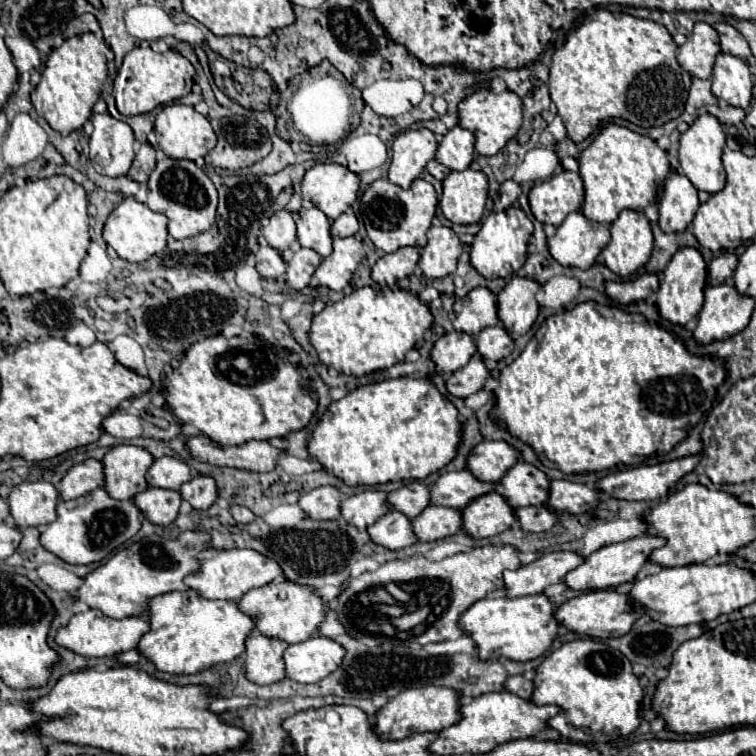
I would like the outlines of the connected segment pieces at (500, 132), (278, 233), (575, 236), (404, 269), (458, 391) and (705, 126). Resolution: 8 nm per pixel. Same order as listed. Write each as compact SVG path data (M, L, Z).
M481 88L459 104L459 126L475 134L475 150L481 156L495 156L519 132L521 110L523 110L523 104L517 94L509 90L505 90L503 94L493 94L491 90Z
M275 212L269 220L269 224L263 228L263 238L267 240L269 246L273 246L275 250L283 252L287 250L297 238L295 238L295 220L291 216L291 212Z
M573 212L557 228L557 234L549 238L549 252L565 268L575 266L587 270L595 264L595 258L609 240L611 234L607 226L591 222L581 212Z
M413 246L407 248L399 248L393 254L385 254L383 258L379 258L373 266L373 274L371 278L379 284L379 286L395 286L399 280L407 278L413 274L415 266L419 262L419 250Z
M471 356L471 360L463 368L447 376L447 390L455 398L467 398L473 392L481 390L487 378L489 370L485 368L485 362L479 362L479 358Z
M701 114L695 124L689 126L685 134L681 134L681 148L679 148L679 164L683 174L691 180L691 184L707 194L717 194L725 186L725 170L721 164L721 154L725 148L725 132L719 120L711 114Z

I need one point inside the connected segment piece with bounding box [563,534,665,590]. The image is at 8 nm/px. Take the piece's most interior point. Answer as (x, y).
(615, 564)

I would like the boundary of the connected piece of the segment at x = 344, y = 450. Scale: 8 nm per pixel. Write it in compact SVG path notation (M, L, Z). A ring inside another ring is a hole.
M395 378L367 386L359 386L345 398L329 404L327 412L317 420L317 426L309 438L309 454L343 484L375 486L395 480L423 480L429 474L441 470L451 458L455 458L455 434L459 434L459 420L455 406L445 400L437 388L423 378Z

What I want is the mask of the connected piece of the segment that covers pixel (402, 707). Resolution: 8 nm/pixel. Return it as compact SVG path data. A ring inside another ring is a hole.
M443 686L407 688L377 710L373 720L375 724L373 732L379 736L379 740L403 740L415 732L439 732L459 722L459 706L461 706L459 694L455 694L455 690L451 688Z

